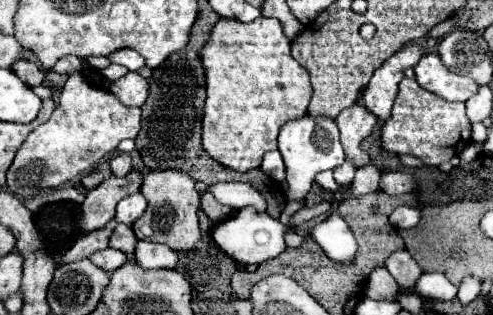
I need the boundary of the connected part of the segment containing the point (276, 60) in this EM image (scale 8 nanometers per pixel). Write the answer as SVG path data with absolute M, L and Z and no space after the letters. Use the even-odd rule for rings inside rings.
M259 17L251 23L221 19L201 49L201 63L207 79L207 99L203 107L203 147L215 161L229 169L259 169L263 155L277 149L277 135L283 123L303 117L311 101L309 73L291 57L291 39L283 33L283 25L277 19Z

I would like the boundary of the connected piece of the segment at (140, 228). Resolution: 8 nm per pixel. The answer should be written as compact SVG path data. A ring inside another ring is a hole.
M149 171L143 177L141 193L147 199L147 209L133 223L133 231L139 239L147 239L153 243L165 243L175 251L189 251L199 241L199 203L201 195L195 189L195 181L181 171Z

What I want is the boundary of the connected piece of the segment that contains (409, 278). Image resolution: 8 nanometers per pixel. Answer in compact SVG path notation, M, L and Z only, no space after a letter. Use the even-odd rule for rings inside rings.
M399 249L395 251L387 261L385 261L385 267L389 269L389 273L393 275L393 279L399 283L399 287L403 289L413 289L415 287L415 281L419 279L419 275L423 273L417 263L413 261L413 257L405 251L405 249Z

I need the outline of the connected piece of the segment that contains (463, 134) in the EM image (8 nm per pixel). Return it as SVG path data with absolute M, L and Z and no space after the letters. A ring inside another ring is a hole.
M403 79L391 111L391 117L381 127L381 147L395 155L413 155L425 165L441 165L459 155L471 143L471 121L465 115L463 103L445 101L419 87L415 79Z

